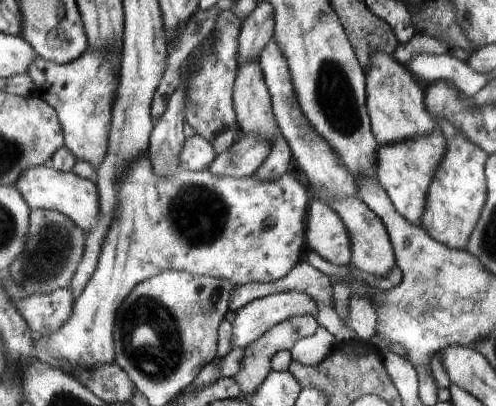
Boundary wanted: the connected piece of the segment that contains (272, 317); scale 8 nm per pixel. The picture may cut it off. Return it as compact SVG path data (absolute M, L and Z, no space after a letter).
M279 292L256 299L235 314L232 321L232 349L246 348L250 343L259 339L268 329L292 317L311 316L317 320L318 311L317 302L305 292Z

